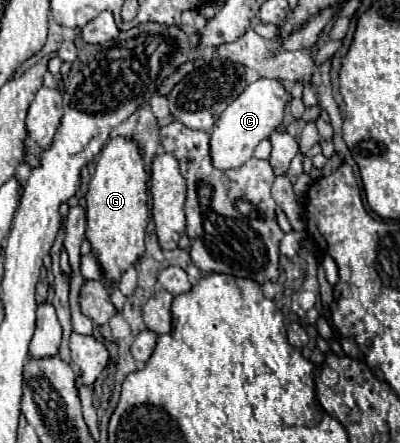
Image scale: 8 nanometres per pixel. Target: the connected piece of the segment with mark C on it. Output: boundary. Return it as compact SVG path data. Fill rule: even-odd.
M261 78L249 84L217 118L209 132L209 146L211 146L211 162L219 170L231 170L243 166L251 156L255 146L269 138L269 134L283 122L283 112L289 96L279 80Z

